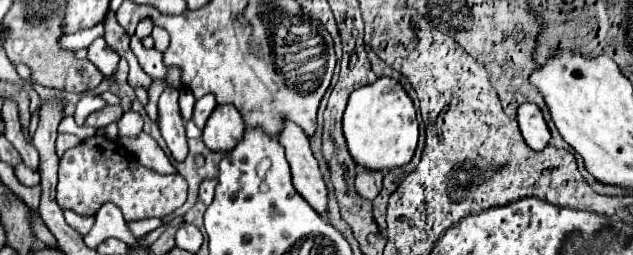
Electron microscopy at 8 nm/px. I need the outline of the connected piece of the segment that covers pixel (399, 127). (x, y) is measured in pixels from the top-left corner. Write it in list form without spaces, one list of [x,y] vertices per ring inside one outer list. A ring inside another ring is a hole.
[[[380,77],[378,81],[352,91],[352,95],[348,99],[346,113],[344,113],[344,137],[348,141],[348,151],[352,151],[352,157],[360,167],[368,165],[368,169],[382,171],[382,169],[402,167],[402,165],[410,163],[416,143],[418,143],[418,121],[416,121],[414,103],[408,97],[408,93],[404,91],[404,87],[396,79]]]

